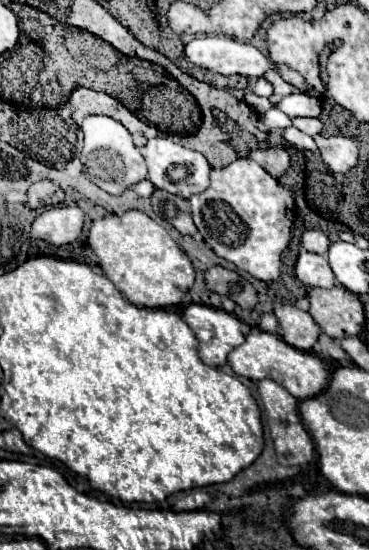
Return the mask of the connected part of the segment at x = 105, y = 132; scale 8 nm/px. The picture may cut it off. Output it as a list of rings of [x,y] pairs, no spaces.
[[[90,115],[84,119],[82,131],[84,131],[84,147],[80,153],[80,161],[84,165],[86,177],[94,185],[98,185],[100,189],[104,189],[112,195],[120,195],[134,183],[146,179],[146,175],[148,175],[146,161],[142,159],[140,151],[134,147],[132,135],[128,133],[128,129],[122,123],[118,123],[110,117],[104,117],[104,115]]]

